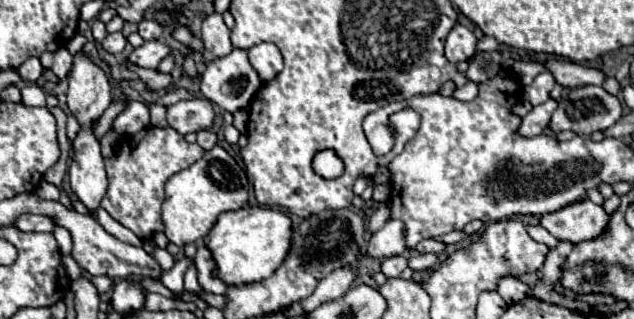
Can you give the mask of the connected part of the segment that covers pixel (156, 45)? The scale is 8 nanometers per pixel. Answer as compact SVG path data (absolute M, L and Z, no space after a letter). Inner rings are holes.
M148 40L128 54L128 62L140 68L158 68L160 60L170 54L170 48L160 40Z

